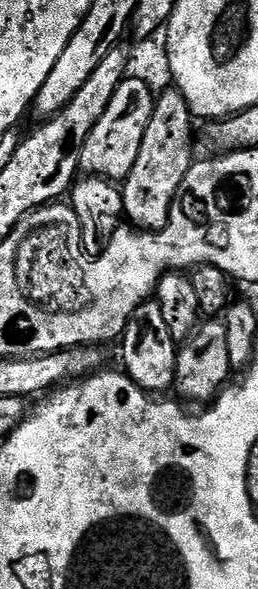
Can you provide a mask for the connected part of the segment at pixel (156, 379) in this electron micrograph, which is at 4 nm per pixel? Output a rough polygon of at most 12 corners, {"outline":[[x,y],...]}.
{"outline":[[158,299],[146,300],[121,337],[122,371],[163,394],[175,383],[176,333]]}

